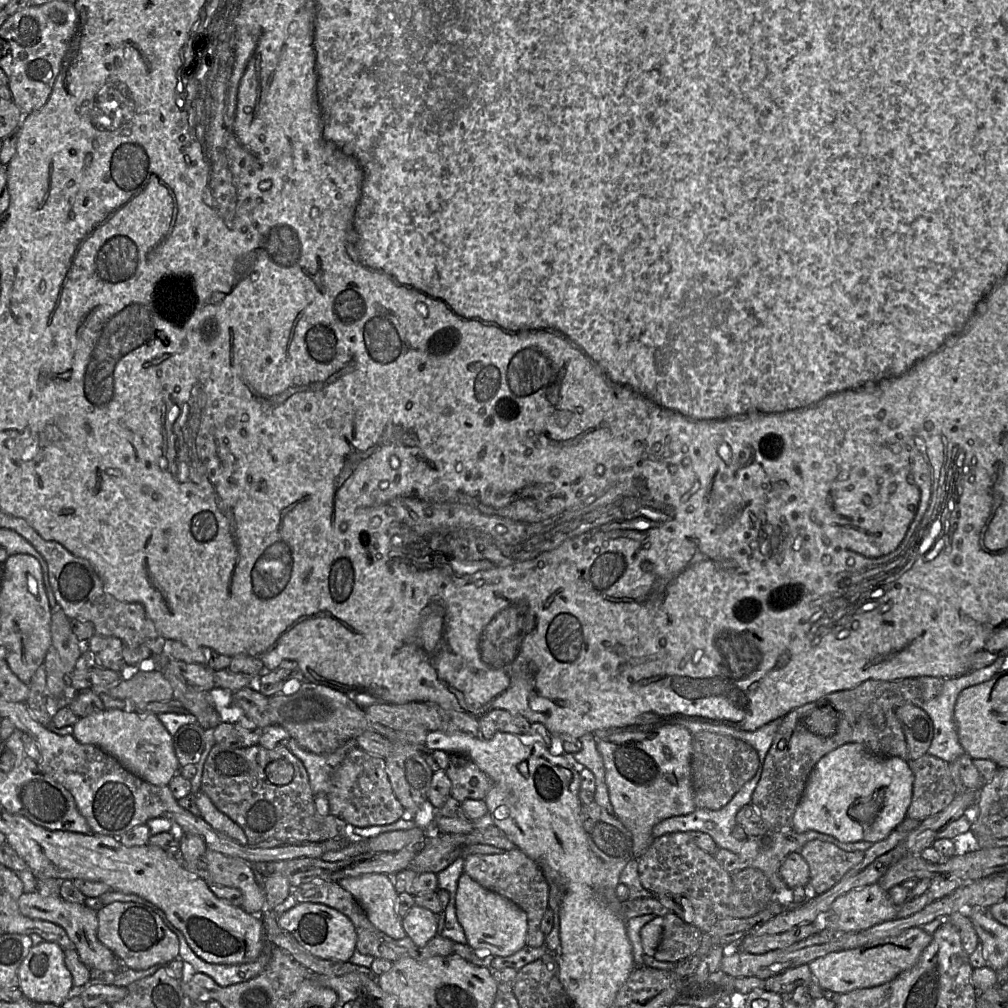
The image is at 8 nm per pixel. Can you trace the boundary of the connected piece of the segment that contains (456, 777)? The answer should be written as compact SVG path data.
M450 753L445 771L451 781L450 796L459 803L466 799L484 800L492 787L492 780L463 754Z

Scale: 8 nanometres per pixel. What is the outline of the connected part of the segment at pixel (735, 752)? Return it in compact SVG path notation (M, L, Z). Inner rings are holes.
M701 732L692 739L691 779L698 809L718 810L749 781L759 768L757 751L748 743L712 732Z

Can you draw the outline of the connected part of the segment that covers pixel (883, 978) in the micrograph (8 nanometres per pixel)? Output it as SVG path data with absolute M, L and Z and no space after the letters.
M912 927L897 936L876 940L861 947L829 953L813 960L808 966L824 991L843 994L892 981L916 964L921 953L931 941L932 934L924 931L922 927Z

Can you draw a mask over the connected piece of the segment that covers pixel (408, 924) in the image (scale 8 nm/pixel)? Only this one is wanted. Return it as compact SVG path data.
M414 904L402 918L402 926L406 936L422 947L436 934L437 915Z

